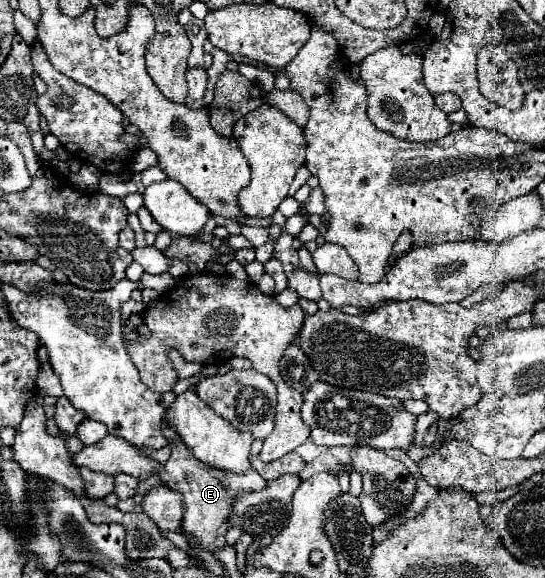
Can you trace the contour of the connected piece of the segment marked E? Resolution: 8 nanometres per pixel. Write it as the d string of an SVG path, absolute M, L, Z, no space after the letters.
M174 435L168 441L172 453L170 459L156 471L156 475L162 479L162 483L166 487L170 487L172 491L180 493L184 497L184 519L182 519L182 527L192 533L189 545L192 548L201 548L208 552L213 552L217 548L224 545L224 535L226 535L226 517L230 515L232 509L232 499L238 491L254 491L254 489L262 489L266 485L266 481L254 471L250 469L250 473L246 475L232 475L226 477L224 473L218 473L218 469L210 469L208 465L202 465L202 461L196 461L196 457L190 453L190 449L182 443L182 439L178 435Z

